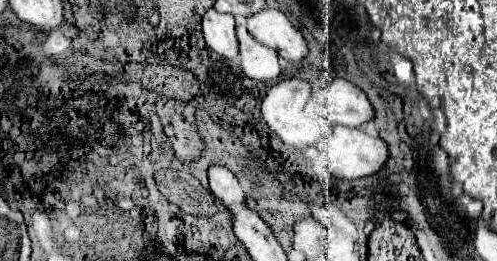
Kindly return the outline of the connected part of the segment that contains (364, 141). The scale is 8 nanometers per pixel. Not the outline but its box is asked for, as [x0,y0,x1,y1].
[320,127,388,179]

